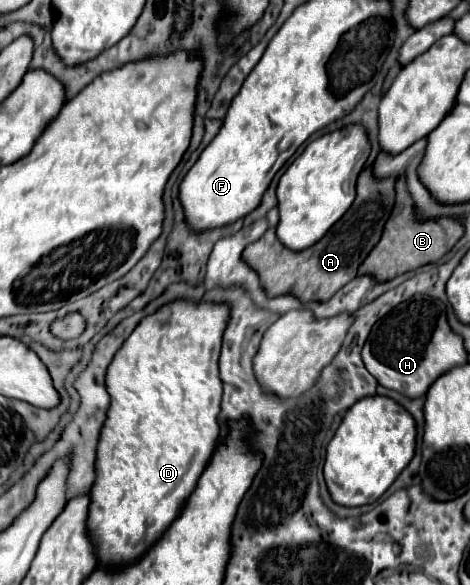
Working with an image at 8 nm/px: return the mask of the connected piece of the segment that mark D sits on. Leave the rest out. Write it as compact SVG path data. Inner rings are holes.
M179 299L179 301L167 303L167 305L159 307L155 313L151 313L139 321L135 331L129 335L127 343L123 343L123 347L115 353L115 359L107 367L107 393L111 395L111 405L109 405L107 421L105 421L105 427L103 427L101 439L99 439L97 463L95 463L97 479L91 487L91 505L89 505L89 521L87 521L89 533L97 545L99 565L107 565L107 567L119 565L121 567L121 565L129 565L129 563L137 561L161 537L161 533L167 529L167 523L171 523L181 513L185 499L195 489L199 475L203 473L207 461L211 459L211 455L215 451L215 441L219 439L219 419L217 417L221 411L219 405L221 405L221 393L223 393L217 361L219 361L219 351L221 351L221 337L227 327L227 321L229 321L229 309L231 307L227 307L227 303L209 303L209 301L195 303L195 301Z

